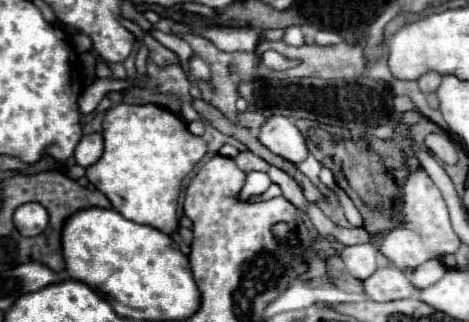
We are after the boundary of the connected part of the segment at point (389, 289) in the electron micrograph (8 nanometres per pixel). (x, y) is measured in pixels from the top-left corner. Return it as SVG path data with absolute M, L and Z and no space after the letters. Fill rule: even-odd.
M385 267L363 281L363 293L371 301L395 301L415 297L419 291L409 283L405 273L395 267Z

